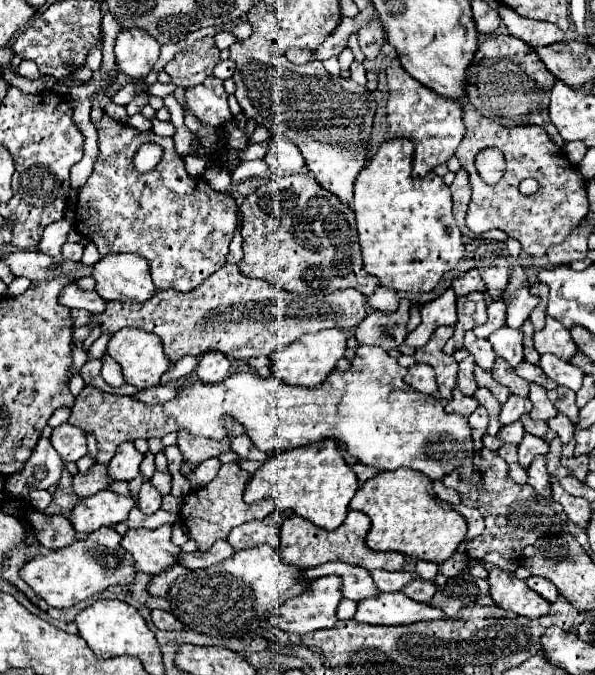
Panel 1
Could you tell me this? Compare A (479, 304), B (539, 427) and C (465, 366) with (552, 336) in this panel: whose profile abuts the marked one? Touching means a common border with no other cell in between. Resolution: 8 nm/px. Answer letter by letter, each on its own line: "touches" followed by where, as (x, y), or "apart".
A: apart
B: apart
C: apart

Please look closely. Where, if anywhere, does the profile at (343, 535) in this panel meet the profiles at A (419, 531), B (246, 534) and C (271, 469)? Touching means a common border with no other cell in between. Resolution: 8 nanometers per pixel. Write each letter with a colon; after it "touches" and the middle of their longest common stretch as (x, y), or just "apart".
A: touches (368, 531)
B: touches (279, 538)
C: touches (319, 526)

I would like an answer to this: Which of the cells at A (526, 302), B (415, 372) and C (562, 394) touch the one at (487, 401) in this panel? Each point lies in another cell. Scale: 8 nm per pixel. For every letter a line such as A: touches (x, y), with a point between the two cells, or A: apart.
A: apart
B: apart
C: apart

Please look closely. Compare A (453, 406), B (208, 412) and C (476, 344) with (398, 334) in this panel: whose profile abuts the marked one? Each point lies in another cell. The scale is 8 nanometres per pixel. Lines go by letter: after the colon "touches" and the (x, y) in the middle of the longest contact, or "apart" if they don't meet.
A: apart
B: touches (375, 346)
C: apart

